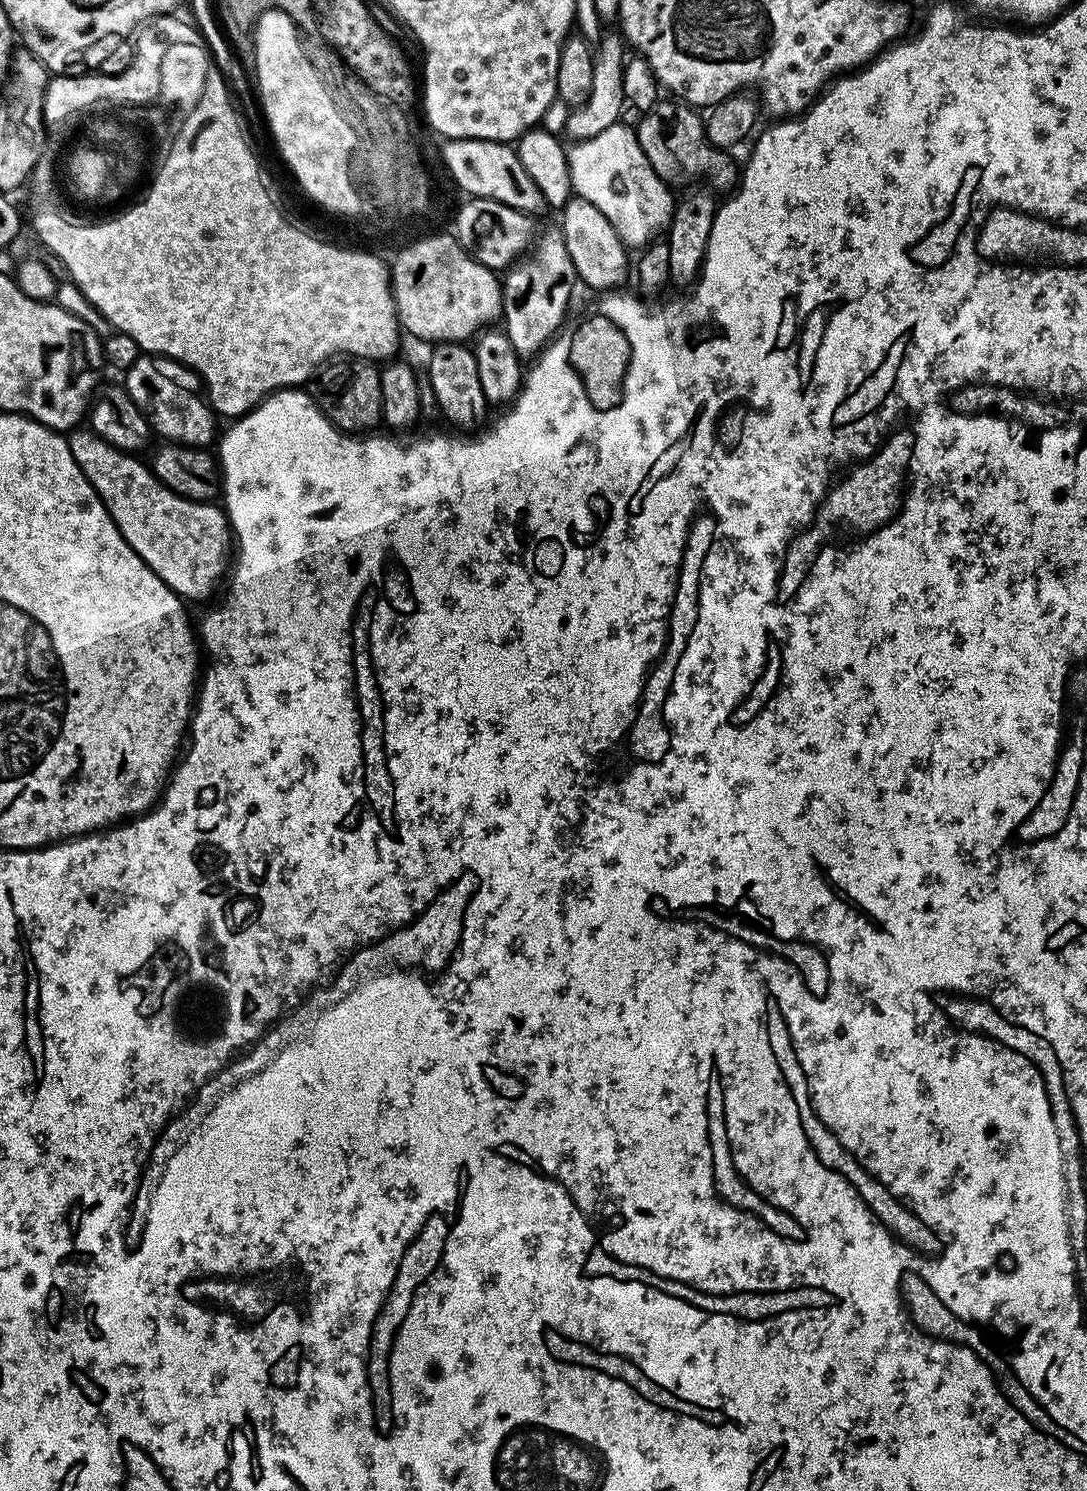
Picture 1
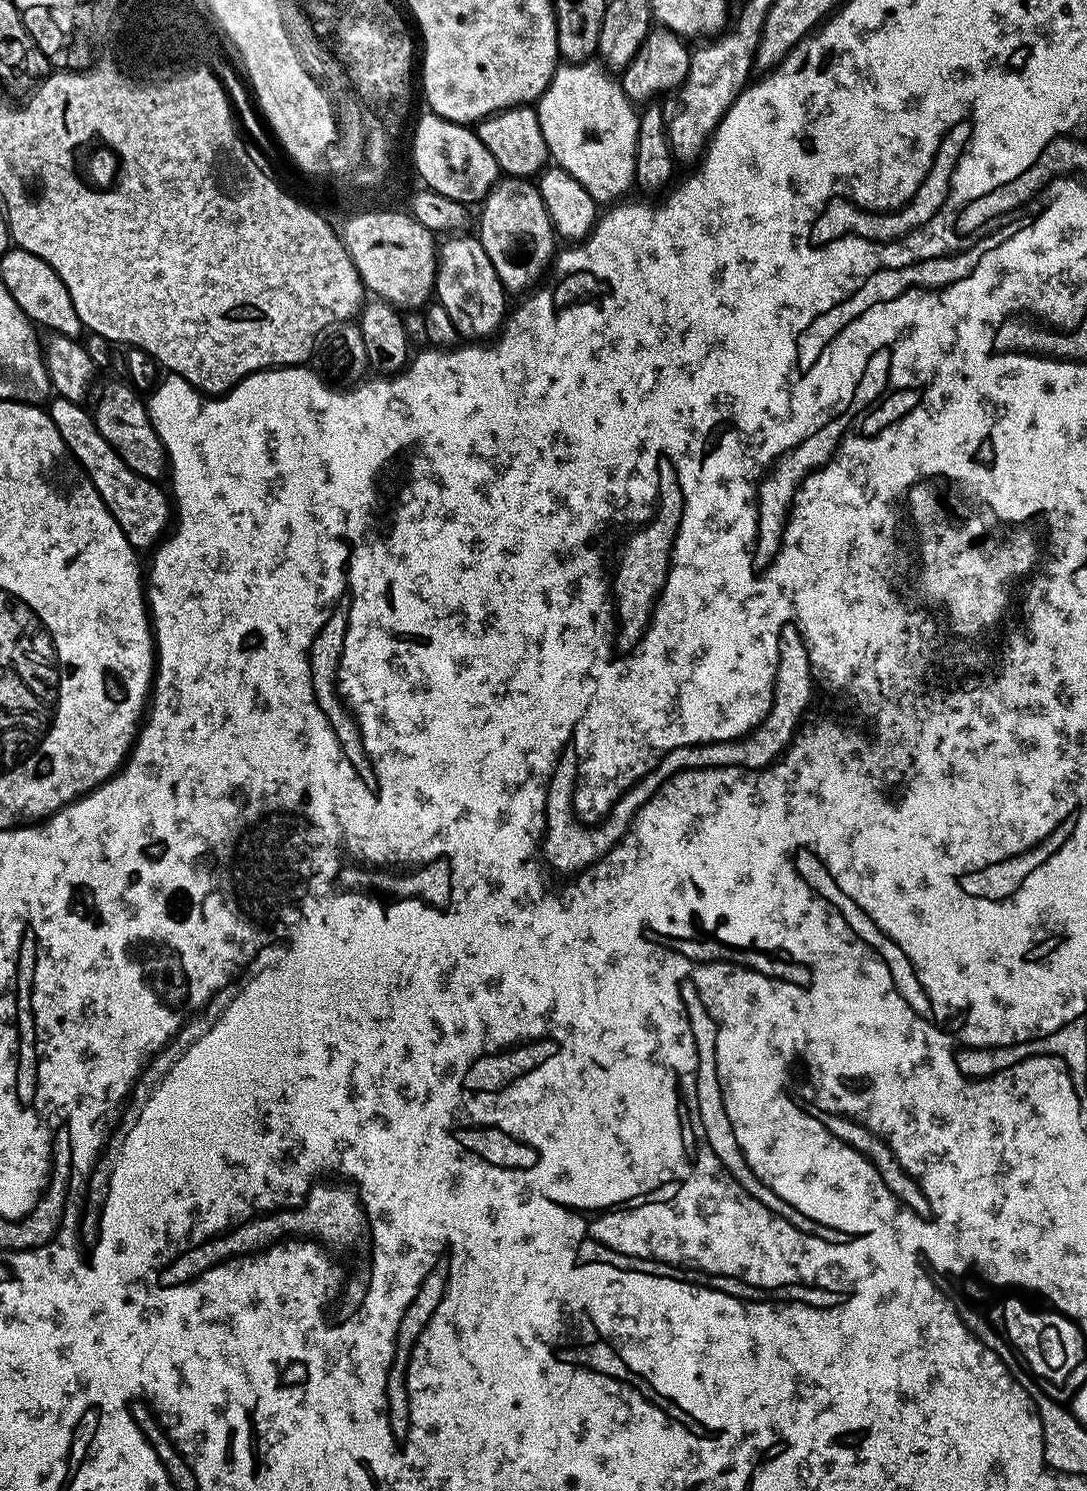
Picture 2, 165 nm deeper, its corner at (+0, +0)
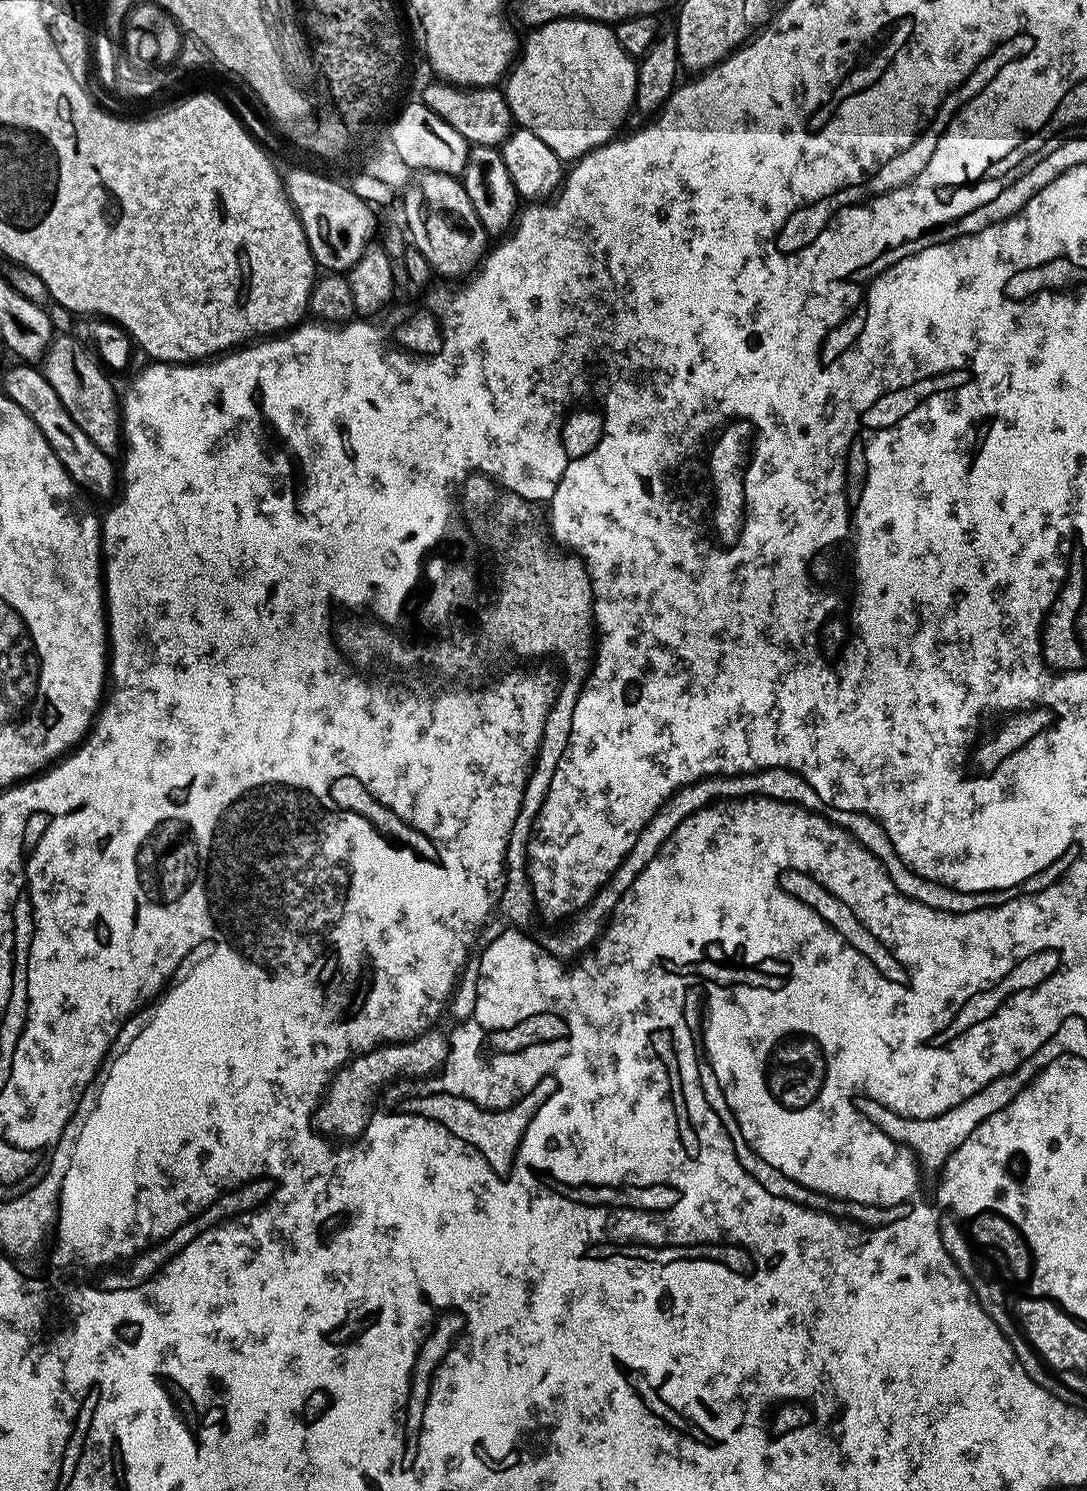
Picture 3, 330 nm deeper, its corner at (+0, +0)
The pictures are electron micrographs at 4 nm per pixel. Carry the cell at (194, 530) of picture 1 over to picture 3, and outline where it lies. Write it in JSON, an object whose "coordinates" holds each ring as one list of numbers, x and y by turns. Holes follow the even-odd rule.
{"coordinates":[[23,362,14,364,13,368,8,368,4,372,3,395,9,396,15,404,22,406,22,410,26,410,34,426,38,426,46,442,50,442,50,450,58,454,58,462,62,462,62,466,78,487,93,497,108,495,111,497,118,488,118,468,117,465,112,465,113,457,98,450,98,446,94,446,94,442,86,438,86,433,76,425,74,418,70,418,66,406,62,406,58,394,54,394,54,386,46,382,39,367]]}

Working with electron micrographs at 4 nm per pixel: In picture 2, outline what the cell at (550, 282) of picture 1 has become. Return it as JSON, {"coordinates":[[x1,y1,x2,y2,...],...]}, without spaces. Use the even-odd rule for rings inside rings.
{"coordinates":[[504,176,489,190,488,196,478,209,480,209,478,237,482,248,486,250,487,257,490,258,491,265,494,266,495,273,501,279,506,293,524,291,527,293,529,290,535,289,545,279,558,251,558,237,552,228,550,214,546,214,546,204,542,202,539,187,531,179,523,176]]}

